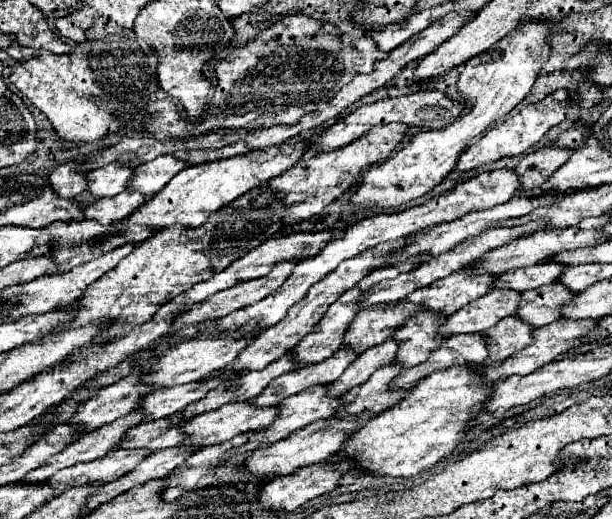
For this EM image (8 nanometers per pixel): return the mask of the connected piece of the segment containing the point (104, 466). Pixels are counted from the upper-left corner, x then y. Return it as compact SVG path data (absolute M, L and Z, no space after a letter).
M111 451L101 459L77 463L75 467L67 467L63 471L57 471L51 475L47 483L55 487L55 495L63 493L69 487L89 485L89 483L109 483L113 479L119 479L127 471L131 471L137 463L141 463L149 451Z

